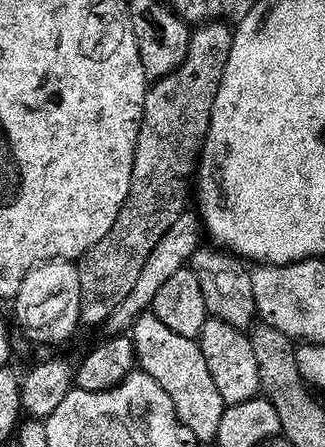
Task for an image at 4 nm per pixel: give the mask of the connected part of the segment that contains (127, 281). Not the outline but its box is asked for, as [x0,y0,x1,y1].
[79,22,234,327]

